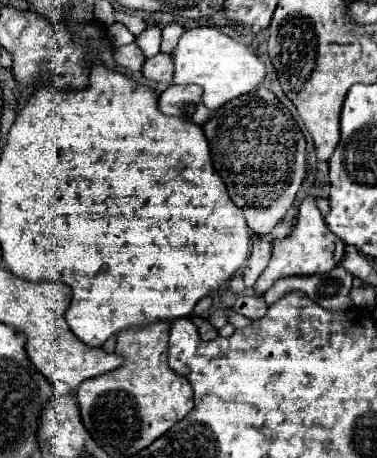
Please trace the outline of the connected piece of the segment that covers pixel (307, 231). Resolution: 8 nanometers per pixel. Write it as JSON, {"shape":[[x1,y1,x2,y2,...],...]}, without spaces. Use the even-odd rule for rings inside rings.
{"shape":[[307,196,299,206,299,216,297,216,297,222,295,222,295,228,291,230,291,234,287,238,283,238,281,242,279,240,273,242,273,256,269,260,269,266,263,270,263,274,259,276,259,280,255,284,257,294,263,294,281,278,325,274,341,264,343,254,345,254,345,244,327,228,315,200,317,200,315,196]]}

